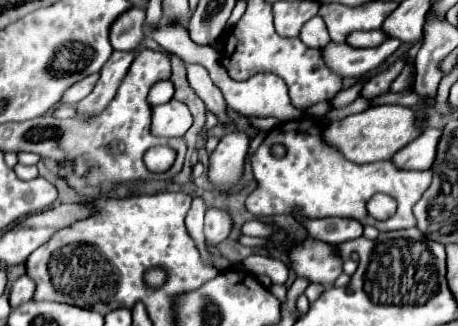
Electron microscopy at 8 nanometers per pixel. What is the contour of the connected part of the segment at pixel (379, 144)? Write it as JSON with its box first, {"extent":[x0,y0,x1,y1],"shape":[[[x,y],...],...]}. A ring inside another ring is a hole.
{"extent":[323,105,423,163],"shape":[[[377,105],[363,113],[349,115],[341,121],[333,121],[323,127],[323,139],[341,149],[341,153],[353,163],[375,163],[391,159],[401,147],[409,145],[423,129],[419,127],[419,115],[415,109],[401,105]]]}

